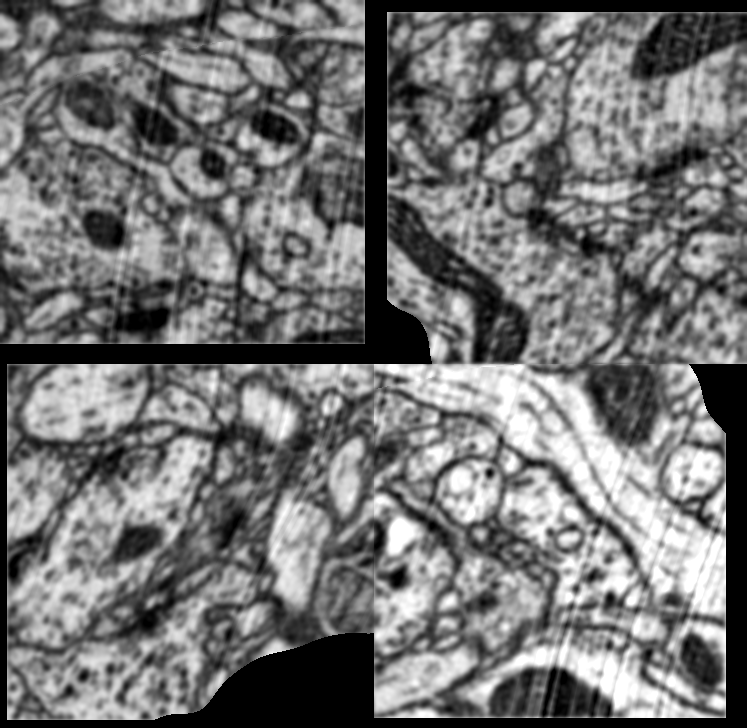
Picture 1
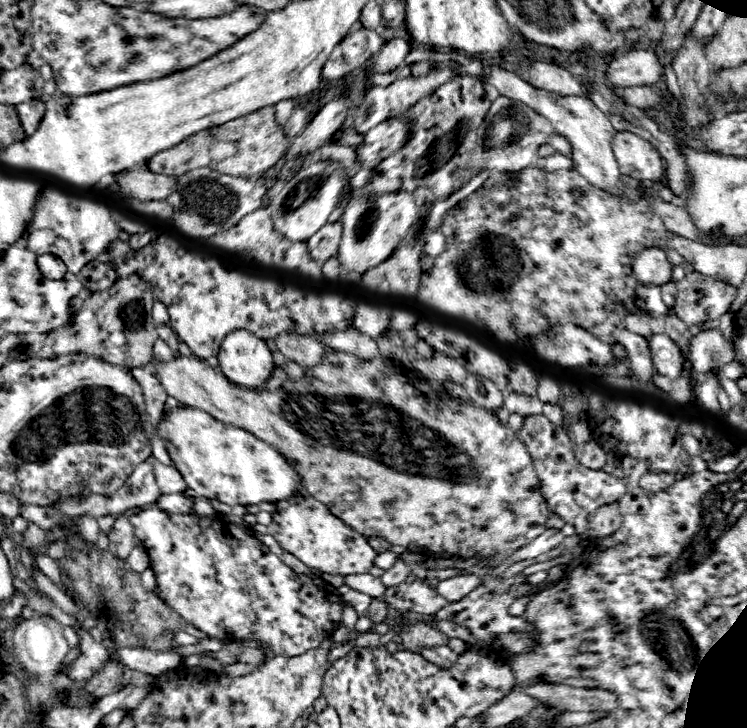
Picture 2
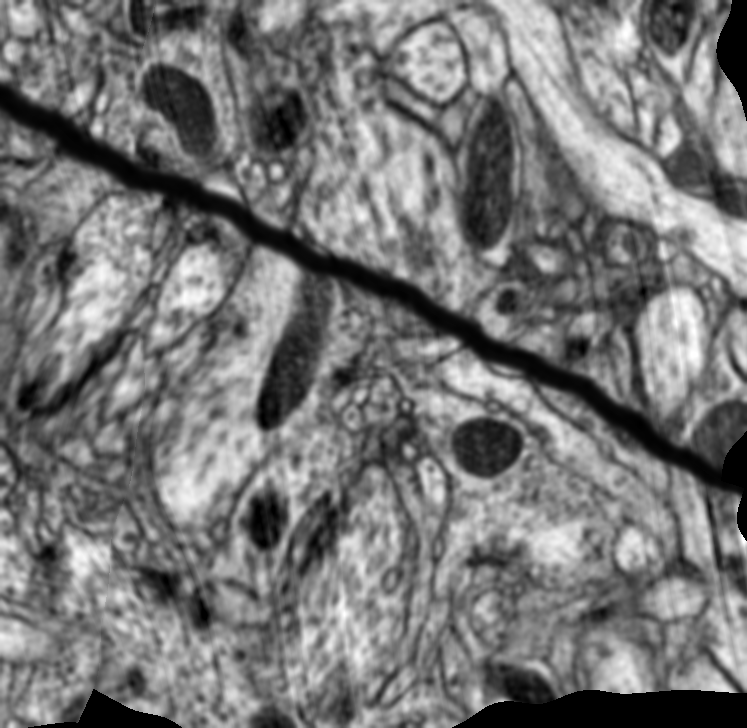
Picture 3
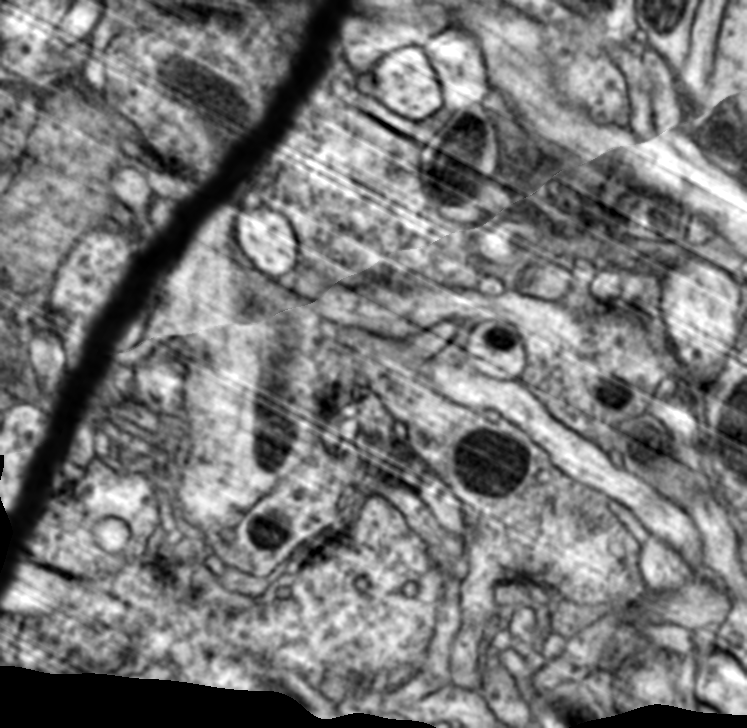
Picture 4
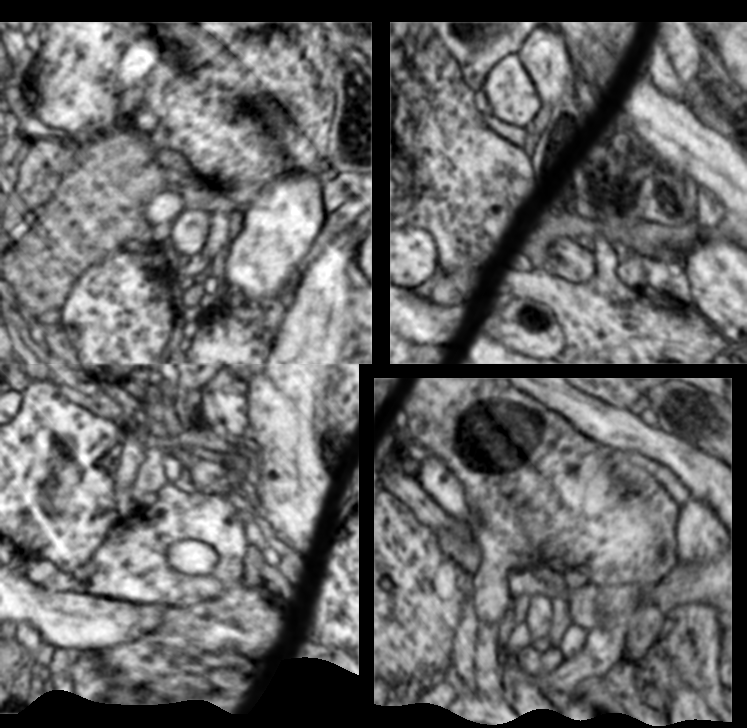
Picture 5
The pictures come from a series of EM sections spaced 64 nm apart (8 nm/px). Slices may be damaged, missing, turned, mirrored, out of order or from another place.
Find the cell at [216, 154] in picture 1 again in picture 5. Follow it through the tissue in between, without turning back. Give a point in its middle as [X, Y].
[529, 328]

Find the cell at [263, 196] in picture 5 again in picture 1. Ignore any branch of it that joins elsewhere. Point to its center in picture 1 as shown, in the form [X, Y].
[85, 398]

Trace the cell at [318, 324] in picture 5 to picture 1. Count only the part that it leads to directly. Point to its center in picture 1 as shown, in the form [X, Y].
[670, 76]

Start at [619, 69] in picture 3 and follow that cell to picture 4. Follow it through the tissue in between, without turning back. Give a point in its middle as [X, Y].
[582, 73]

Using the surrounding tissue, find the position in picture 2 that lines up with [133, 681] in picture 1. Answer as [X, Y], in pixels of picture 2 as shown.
[218, 721]

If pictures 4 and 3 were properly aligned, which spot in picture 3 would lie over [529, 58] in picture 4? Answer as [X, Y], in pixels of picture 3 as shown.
[547, 47]

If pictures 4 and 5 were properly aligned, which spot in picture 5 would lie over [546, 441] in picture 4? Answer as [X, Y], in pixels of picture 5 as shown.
[565, 408]

